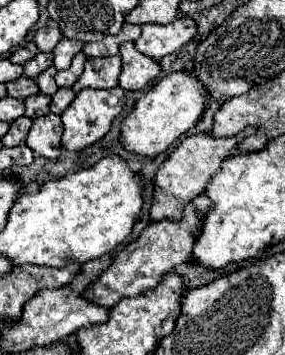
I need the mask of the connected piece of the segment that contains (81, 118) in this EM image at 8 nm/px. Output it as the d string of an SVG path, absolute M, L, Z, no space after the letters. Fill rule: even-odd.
M86 88L86 90L80 90L76 94L76 98L72 100L72 104L62 112L62 122L64 122L62 146L66 150L76 152L76 150L82 150L86 146L98 142L110 130L114 118L124 112L124 106L126 106L126 98L124 98L122 88L110 88L110 90L90 90L90 88Z

